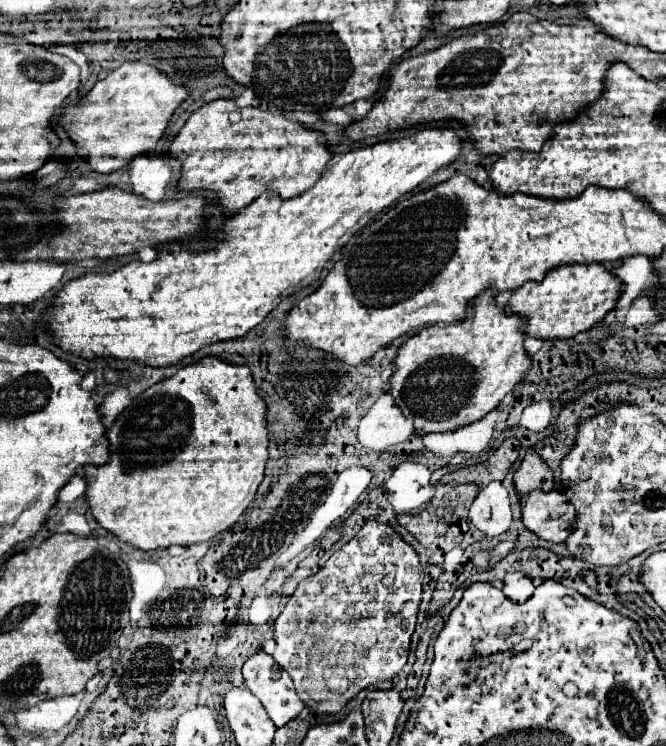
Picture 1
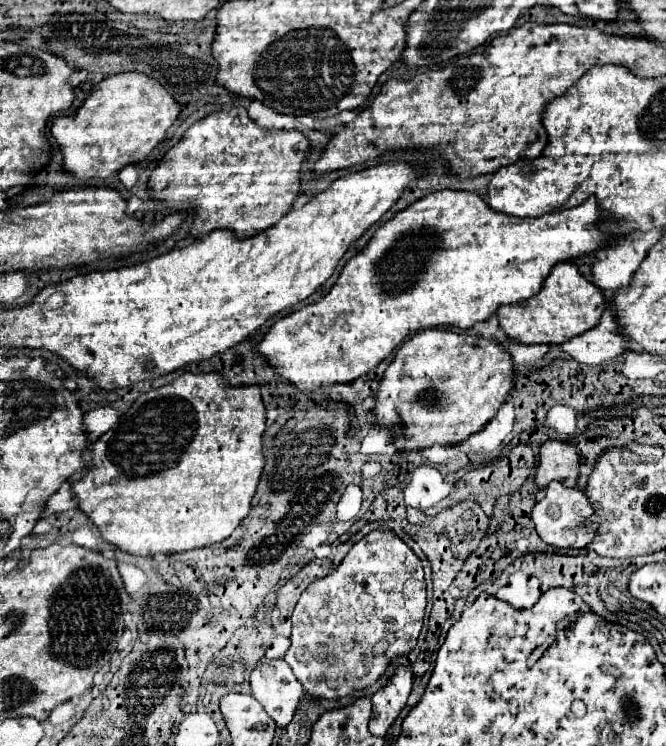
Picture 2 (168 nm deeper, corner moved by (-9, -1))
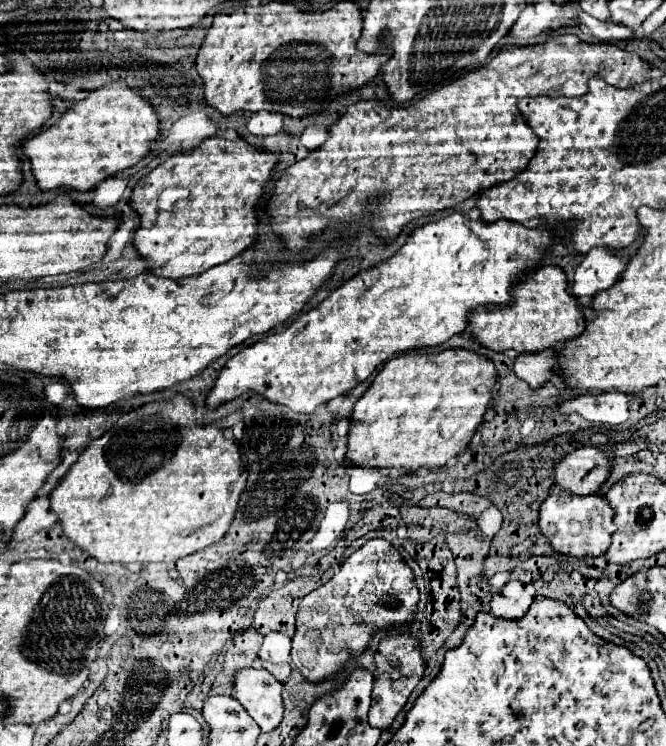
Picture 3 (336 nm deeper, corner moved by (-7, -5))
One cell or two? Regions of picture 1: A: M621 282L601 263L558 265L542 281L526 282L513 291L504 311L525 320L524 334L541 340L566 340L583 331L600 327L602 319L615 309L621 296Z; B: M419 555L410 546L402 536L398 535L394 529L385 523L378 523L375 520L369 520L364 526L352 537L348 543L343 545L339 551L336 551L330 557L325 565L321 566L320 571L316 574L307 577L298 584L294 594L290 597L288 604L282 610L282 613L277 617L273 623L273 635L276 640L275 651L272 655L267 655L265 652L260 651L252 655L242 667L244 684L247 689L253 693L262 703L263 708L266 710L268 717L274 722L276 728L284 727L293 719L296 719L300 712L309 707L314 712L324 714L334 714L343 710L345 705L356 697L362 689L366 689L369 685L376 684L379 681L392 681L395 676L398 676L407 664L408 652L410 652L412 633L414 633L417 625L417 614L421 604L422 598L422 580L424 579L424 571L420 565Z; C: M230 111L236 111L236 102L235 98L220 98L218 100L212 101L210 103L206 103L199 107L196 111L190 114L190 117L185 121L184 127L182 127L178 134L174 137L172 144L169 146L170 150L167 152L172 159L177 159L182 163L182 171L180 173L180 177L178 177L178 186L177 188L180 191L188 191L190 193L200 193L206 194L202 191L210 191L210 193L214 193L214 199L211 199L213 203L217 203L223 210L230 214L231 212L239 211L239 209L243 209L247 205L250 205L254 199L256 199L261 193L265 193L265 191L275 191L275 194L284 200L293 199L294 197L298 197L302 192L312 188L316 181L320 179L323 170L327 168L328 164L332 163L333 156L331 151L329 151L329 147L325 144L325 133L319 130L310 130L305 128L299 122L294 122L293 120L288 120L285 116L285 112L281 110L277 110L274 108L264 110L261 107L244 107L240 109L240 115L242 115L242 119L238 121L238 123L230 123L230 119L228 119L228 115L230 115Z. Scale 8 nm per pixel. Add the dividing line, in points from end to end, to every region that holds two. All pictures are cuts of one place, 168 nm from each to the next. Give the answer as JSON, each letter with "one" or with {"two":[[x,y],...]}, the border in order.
{"A":"one","B":{"two":[[271,655],[289,675],[295,688],[295,693],[307,705]]},"C":"one"}

